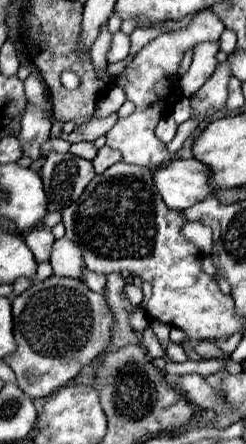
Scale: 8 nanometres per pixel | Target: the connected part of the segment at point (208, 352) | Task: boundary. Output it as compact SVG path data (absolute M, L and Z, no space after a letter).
M204 340L204 342L198 342L196 344L196 348L194 348L200 356L204 356L204 358L222 358L222 360L226 360L226 358L230 358L230 354L226 354L226 352L222 352L214 342L208 342L208 340Z

